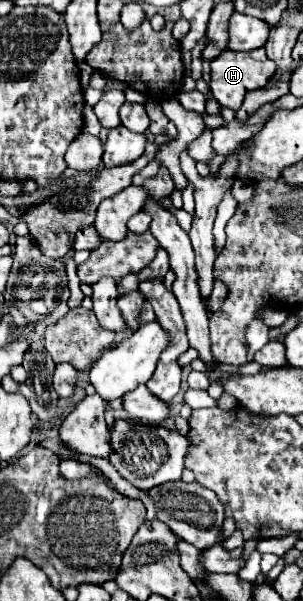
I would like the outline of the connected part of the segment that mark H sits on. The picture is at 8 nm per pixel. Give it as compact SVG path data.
M264 47L254 49L250 53L230 53L222 51L214 61L212 61L212 79L210 79L210 89L214 99L220 103L220 107L230 107L234 111L240 109L244 97L248 91L262 89L270 77L276 73L276 63L266 57Z

